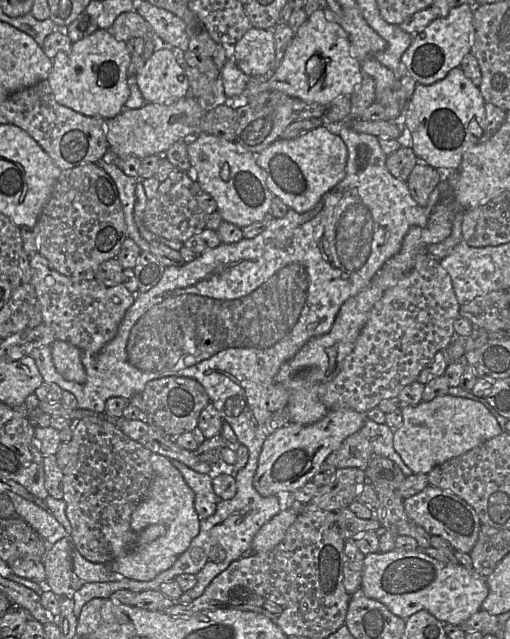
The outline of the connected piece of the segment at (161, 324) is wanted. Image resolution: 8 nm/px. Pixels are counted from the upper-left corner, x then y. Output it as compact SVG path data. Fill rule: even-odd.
M338 122L325 125L329 131L339 135L348 149L348 161L346 167L346 175L334 188L329 190L322 196L319 202L311 210L305 213L298 213L289 209L287 214L282 218L274 218L270 221L266 229L254 238L243 238L236 243L220 243L217 247L208 249L190 261L184 262L178 266L165 267L161 280L147 292L138 293L135 295L134 303L127 309L124 318L118 328L116 336L108 342L98 353L87 354L82 352L81 361L86 371L86 382L79 384L76 382L65 380L56 370L53 360L51 346L43 346L32 350L29 354L36 362L39 372L41 373L44 382L57 384L62 390L72 393L81 409L94 411L98 414L105 414L105 405L107 399L113 396L122 397L127 401L136 394L141 394L146 384L154 379L163 377L176 376L192 378L199 382L206 390L210 402L214 405L215 409L219 412L225 422L227 422L233 429L240 444L247 447L249 457L246 465L235 473L235 480L237 484L237 492L235 496L229 500L220 499L214 492L212 486L212 478L208 474L198 473L184 463L170 459L171 463L180 471L187 485L194 491L195 494L205 496L211 502L216 503L216 511L208 518L200 520L200 529L197 536L191 541L188 549L182 553L172 567L158 574L150 581L137 581L124 578L117 581L110 582L86 582L83 586L73 593L74 607L73 612L76 617L81 613L83 606L95 598L109 598L114 592L121 589L128 589L135 593L140 593L145 590L159 590L159 586L163 582L175 580L181 574L194 574L197 578L197 584L187 593L193 600L200 597L212 580L224 571L231 562L240 559L242 555L251 551L252 541L259 531L259 529L267 523L272 517L278 514L281 510L281 503L277 495L261 496L253 486L253 478L258 467L258 459L262 450L262 445L269 434L267 434L266 421L272 416L274 412L282 410L286 407L290 392L283 385L276 381L276 375L283 363L290 360L296 353L312 338L328 333L336 319L336 316L345 301L356 295L363 288L365 288L380 268L387 260L397 254L402 246L403 239L408 230L413 226L425 227L428 224L429 218L434 209L432 207L420 206L411 196L409 187L405 181L395 178L386 167L387 155L382 151L379 140L376 136L366 133L358 133L347 126L345 122ZM213 546L220 546L226 553L226 558L219 563L209 560L209 552Z

